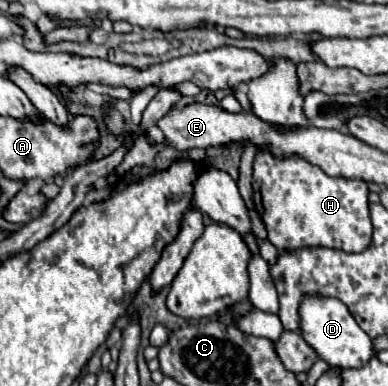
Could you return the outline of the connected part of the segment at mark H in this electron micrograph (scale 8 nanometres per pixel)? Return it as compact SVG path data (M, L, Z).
M260 150L254 158L252 188L256 210L268 230L268 240L280 254L310 246L362 252L370 244L370 202L364 180L332 178L296 154L278 158L268 150Z

